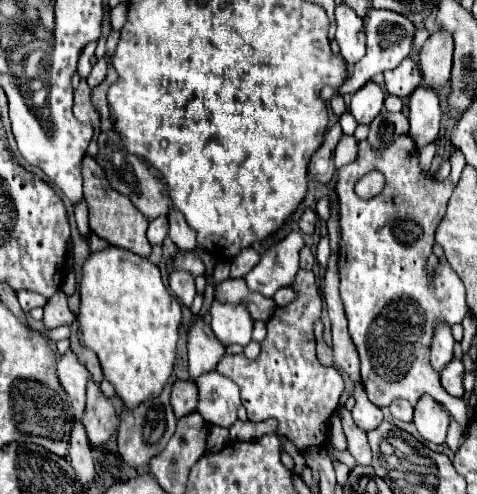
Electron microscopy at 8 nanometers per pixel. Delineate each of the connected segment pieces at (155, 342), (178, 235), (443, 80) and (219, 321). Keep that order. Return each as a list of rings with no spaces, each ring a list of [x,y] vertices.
[[[110,245],[102,251],[90,253],[90,257],[84,261],[80,279],[80,311],[76,315],[80,343],[98,355],[104,377],[114,385],[116,395],[128,409],[160,395],[164,383],[172,375],[180,327],[180,307],[180,301],[164,287],[160,269],[152,261],[142,259],[132,251]]]
[[[170,209],[168,221],[170,221],[170,233],[168,233],[168,237],[178,247],[178,251],[190,251],[190,249],[194,249],[196,247],[196,231],[188,227],[184,215],[180,211],[176,211],[176,209]]]
[[[436,31],[428,37],[422,53],[420,53],[420,71],[422,71],[422,87],[438,89],[450,81],[452,67],[452,37],[446,31]]]
[[[218,301],[212,303],[212,331],[216,339],[228,345],[248,345],[252,335],[252,317],[244,305],[222,305]]]

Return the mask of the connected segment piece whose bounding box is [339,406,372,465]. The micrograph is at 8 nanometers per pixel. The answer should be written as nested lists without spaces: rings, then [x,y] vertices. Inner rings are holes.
[[[344,406],[339,407],[342,429],[348,439],[348,453],[356,459],[358,465],[370,465],[372,453],[370,453],[370,445],[366,439],[366,433],[360,431],[352,419],[350,411]]]

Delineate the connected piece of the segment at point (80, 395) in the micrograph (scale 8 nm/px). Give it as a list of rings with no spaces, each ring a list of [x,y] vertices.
[[[66,351],[66,355],[58,361],[58,379],[68,395],[68,405],[72,411],[72,418],[81,421],[86,405],[86,381],[88,371],[86,367],[76,359],[72,351]]]

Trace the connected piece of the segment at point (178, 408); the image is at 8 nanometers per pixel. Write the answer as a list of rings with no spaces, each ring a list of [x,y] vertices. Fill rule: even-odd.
[[[176,379],[170,393],[170,403],[176,417],[184,417],[196,409],[198,401],[198,387],[192,381]]]

